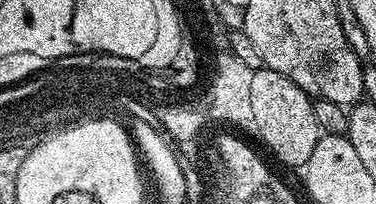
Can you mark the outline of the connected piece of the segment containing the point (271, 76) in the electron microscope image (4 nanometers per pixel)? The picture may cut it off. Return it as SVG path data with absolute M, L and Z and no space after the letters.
M266 67L255 70L249 94L254 118L257 119L258 140L267 144L268 151L281 164L295 167L304 165L313 147L317 147L317 139L321 135L312 98L301 87L297 87L297 83Z

